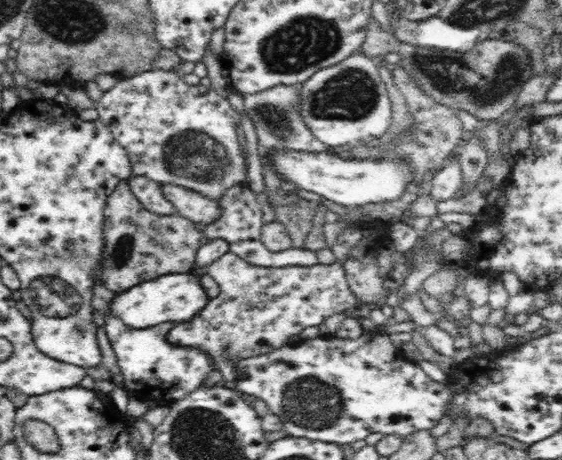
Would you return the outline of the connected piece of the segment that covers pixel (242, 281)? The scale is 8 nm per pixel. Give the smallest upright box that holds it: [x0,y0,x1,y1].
[167,224,367,385]

